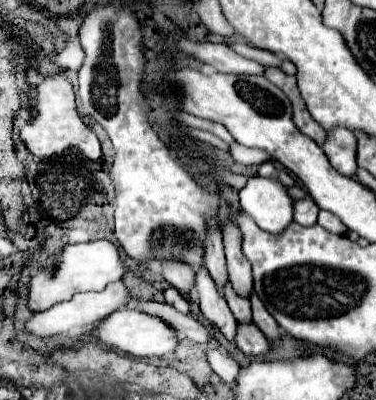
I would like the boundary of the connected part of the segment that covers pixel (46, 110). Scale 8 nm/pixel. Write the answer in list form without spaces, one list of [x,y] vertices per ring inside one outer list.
[[[65,72],[45,76],[45,80],[35,86],[35,110],[37,110],[35,116],[31,120],[27,120],[27,124],[19,132],[19,136],[31,156],[43,160],[43,158],[51,158],[51,156],[61,156],[69,148],[77,148],[89,160],[101,158],[101,144],[99,144],[95,132],[81,120],[81,116],[75,110],[73,84]]]

